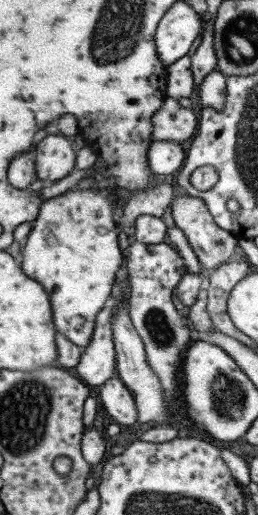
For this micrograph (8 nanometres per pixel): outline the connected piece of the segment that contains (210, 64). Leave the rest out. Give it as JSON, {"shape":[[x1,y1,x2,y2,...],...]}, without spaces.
{"shape":[[205,17,204,28,200,43,190,56,190,72,193,76,193,88,199,91,200,81,216,66,215,52,213,51,213,36,211,19]]}

